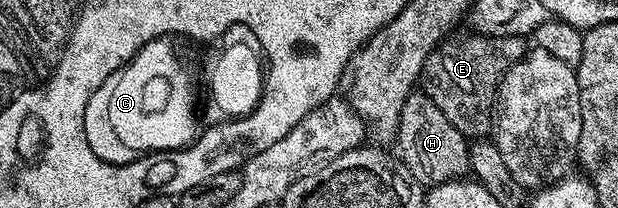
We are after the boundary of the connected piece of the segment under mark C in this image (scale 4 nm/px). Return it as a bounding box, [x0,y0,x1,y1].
[84,38,199,166]

